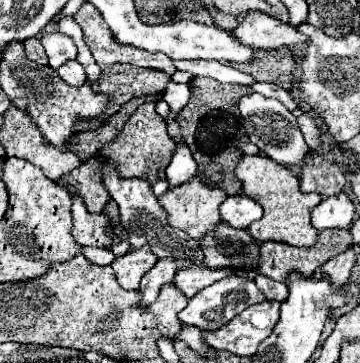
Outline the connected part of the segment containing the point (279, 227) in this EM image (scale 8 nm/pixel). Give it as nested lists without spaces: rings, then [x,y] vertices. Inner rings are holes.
[[[244,154],[236,166],[236,178],[242,182],[242,192],[264,208],[264,216],[248,226],[248,232],[256,242],[274,240],[274,242],[284,242],[290,246],[306,246],[306,248],[316,242],[318,230],[310,224],[310,212],[322,200],[322,196],[314,192],[312,194],[300,192],[298,186],[300,180],[294,172],[290,172],[286,166],[280,166],[266,156]]]

